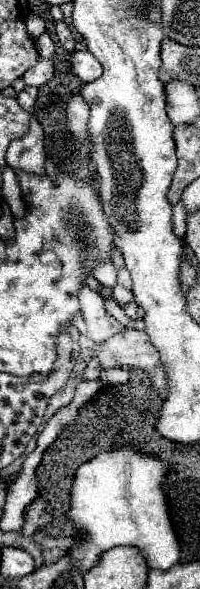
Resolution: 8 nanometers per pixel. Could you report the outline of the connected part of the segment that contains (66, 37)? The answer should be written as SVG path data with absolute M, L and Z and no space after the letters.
M59 20L57 26L55 26L55 30L57 30L57 38L59 38L61 46L63 46L67 52L73 52L73 50L75 50L75 38L73 38L69 26L65 24L65 20Z

